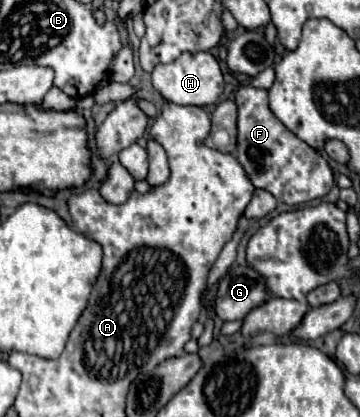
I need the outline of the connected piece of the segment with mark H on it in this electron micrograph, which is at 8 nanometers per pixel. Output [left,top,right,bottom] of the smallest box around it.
[153,53,223,105]

